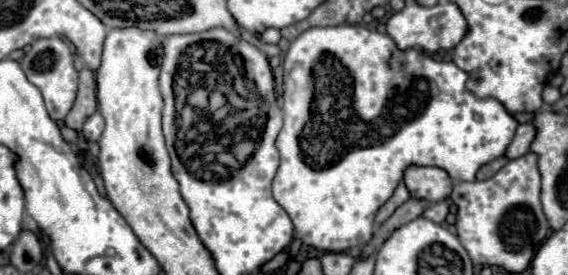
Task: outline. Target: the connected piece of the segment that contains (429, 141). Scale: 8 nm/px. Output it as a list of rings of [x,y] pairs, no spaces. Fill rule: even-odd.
[[[345,24],[337,25],[337,27],[311,27],[311,29],[303,31],[297,39],[291,41],[291,45],[289,45],[289,49],[287,49],[287,55],[285,55],[285,61],[283,61],[283,69],[285,69],[285,83],[283,83],[283,115],[285,115],[285,123],[283,123],[283,129],[281,129],[281,133],[279,133],[279,137],[277,137],[277,143],[275,143],[275,145],[277,145],[277,151],[279,151],[279,155],[281,155],[281,163],[279,163],[277,175],[275,175],[275,179],[273,179],[273,197],[275,197],[275,201],[287,211],[287,215],[291,217],[293,227],[295,227],[295,231],[301,235],[303,243],[309,245],[309,247],[313,247],[313,249],[317,249],[317,251],[343,253],[343,251],[349,251],[349,249],[353,249],[353,247],[361,247],[361,245],[369,243],[371,237],[373,237],[373,221],[375,221],[375,215],[377,215],[379,207],[381,207],[383,203],[387,203],[387,199],[393,195],[395,187],[403,181],[403,173],[405,173],[407,167],[411,167],[411,165],[419,165],[419,167],[441,167],[443,171],[449,173],[451,179],[457,179],[457,181],[475,181],[475,173],[479,171],[479,167],[483,167],[485,163],[489,163],[489,161],[493,161],[493,159],[505,155],[505,151],[507,151],[507,147],[509,147],[509,143],[511,143],[511,139],[515,137],[515,129],[519,127],[519,123],[515,121],[515,117],[513,117],[497,99],[477,99],[477,97],[467,89],[467,79],[469,79],[469,75],[467,75],[463,69],[459,69],[453,61],[437,59],[431,54],[421,51],[421,49],[405,49],[405,51],[403,51],[403,49],[395,47],[395,41],[393,41],[387,33],[371,31],[371,29],[367,29],[367,27],[363,25]],[[417,77],[419,77],[419,91],[413,87],[413,81],[415,81]],[[391,101],[393,101],[393,109],[391,109],[393,115],[387,115],[387,117],[393,117],[393,119],[379,119],[379,117],[383,117],[383,111],[385,111],[387,107],[391,107]]]

